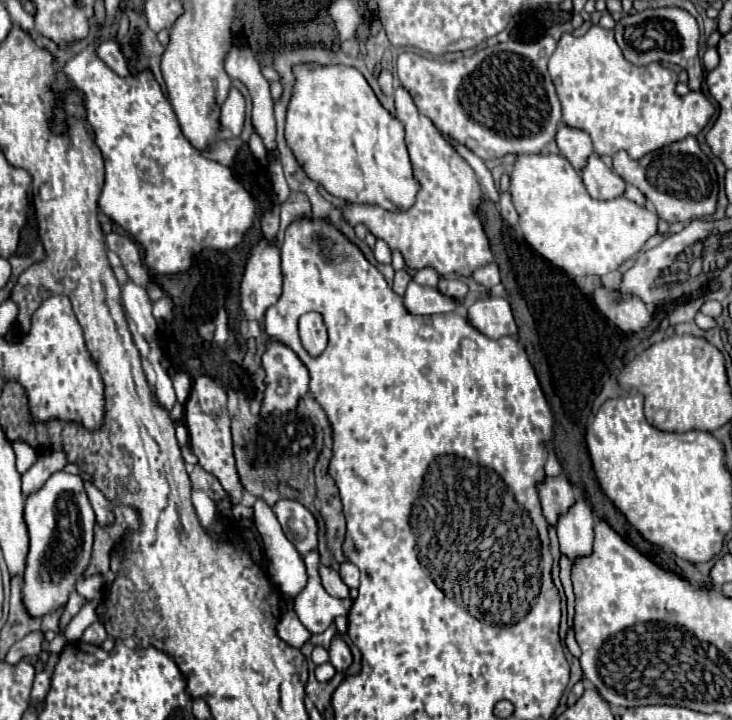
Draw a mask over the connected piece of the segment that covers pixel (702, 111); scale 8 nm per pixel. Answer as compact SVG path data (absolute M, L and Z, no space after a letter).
M593 25L583 37L565 33L549 59L549 75L563 107L563 123L587 131L593 139L593 149L599 155L615 155L619 149L623 149L631 159L641 159L655 149L681 141L689 135L699 135L715 113L715 105L705 97L703 91L691 91L687 95L675 93L677 73L673 69L667 69L661 63L649 63L643 67L629 63L615 41L615 31L599 25Z

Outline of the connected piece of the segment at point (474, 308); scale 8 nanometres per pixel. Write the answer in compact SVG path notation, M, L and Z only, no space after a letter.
M503 297L479 299L467 309L467 317L473 323L473 327L477 327L489 339L517 335L517 325L509 301Z

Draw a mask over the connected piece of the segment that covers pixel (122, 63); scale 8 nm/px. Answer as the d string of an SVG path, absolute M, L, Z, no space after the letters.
M103 41L103 45L99 45L97 53L117 75L129 75L127 61L125 61L121 49L115 45L115 41Z

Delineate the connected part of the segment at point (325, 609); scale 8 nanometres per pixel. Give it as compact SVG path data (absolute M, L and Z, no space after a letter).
M317 549L307 553L303 557L303 563L307 567L307 585L295 597L293 609L297 617L301 619L301 623L311 633L323 633L335 621L335 617L349 613L349 607L353 601L335 599L325 591L325 587L321 585L321 577L319 577L321 557Z

